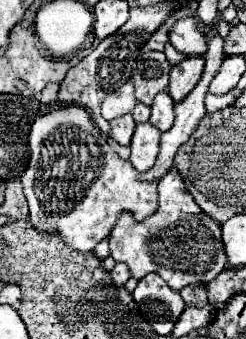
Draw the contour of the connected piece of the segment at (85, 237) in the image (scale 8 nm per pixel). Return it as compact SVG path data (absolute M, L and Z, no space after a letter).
M212 37L208 41L208 53L204 57L206 65L202 79L194 91L186 95L186 99L174 105L174 125L170 131L162 133L158 161L146 173L138 173L130 161L120 159L118 153L112 151L108 145L108 135L104 135L94 125L88 111L82 107L70 105L66 109L56 109L38 117L32 123L28 139L30 161L20 175L30 205L28 219L38 229L38 233L60 235L62 241L66 241L66 245L74 251L92 251L96 243L108 237L120 211L134 213L136 221L152 215L158 209L158 179L174 165L178 147L190 139L200 119L206 115L204 95L208 93L208 85L216 77L226 57L224 37Z

